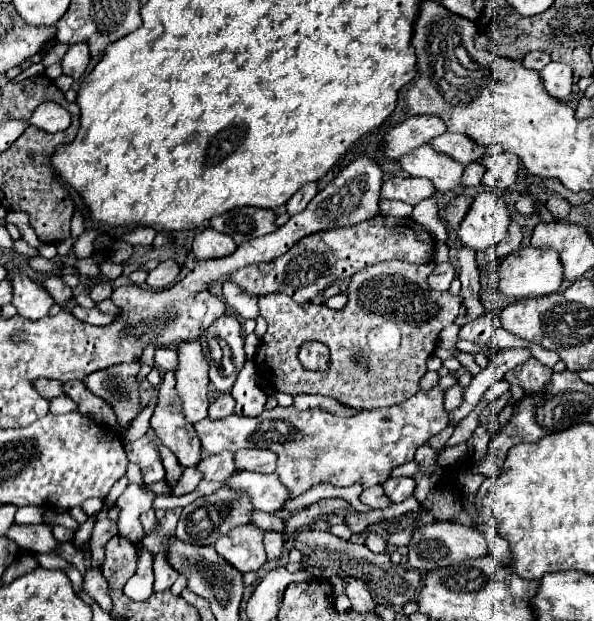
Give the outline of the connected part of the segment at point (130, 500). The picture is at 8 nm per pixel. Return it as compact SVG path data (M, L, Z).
M135 484L127 486L124 493L116 500L116 505L120 509L117 521L120 535L129 538L133 543L142 541L145 534L139 517L152 507L154 497L155 493L143 492Z

